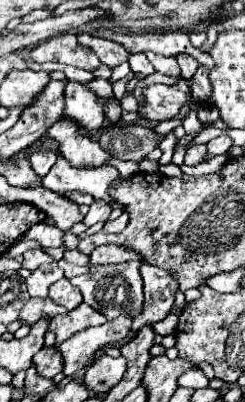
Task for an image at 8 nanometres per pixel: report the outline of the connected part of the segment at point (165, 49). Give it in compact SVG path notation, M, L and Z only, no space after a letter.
M100 30L100 38L114 40L128 48L130 52L146 52L154 50L156 54L178 54L186 52L198 60L206 70L214 68L214 60L210 54L194 48L188 40L188 32L182 30L160 30L160 32L140 32L140 34L124 34L120 30Z

